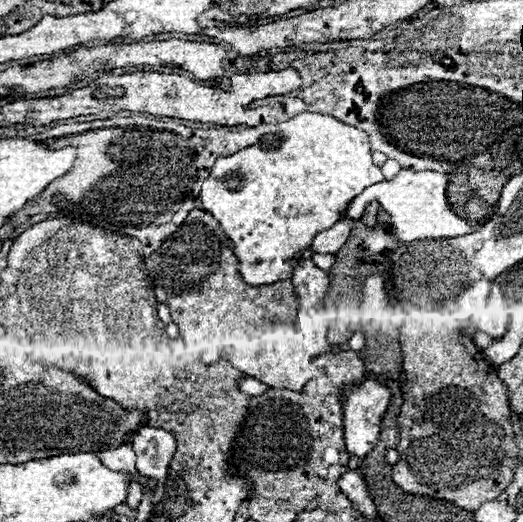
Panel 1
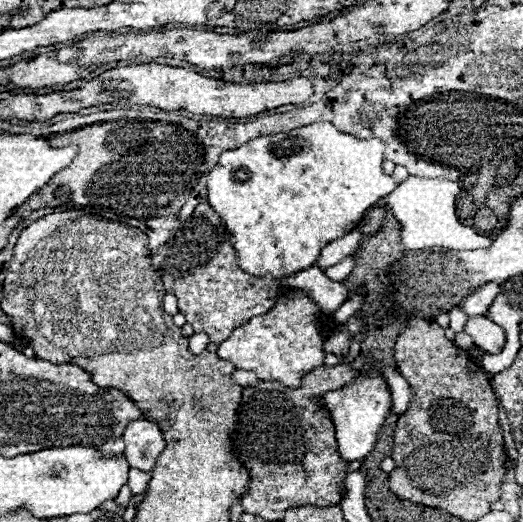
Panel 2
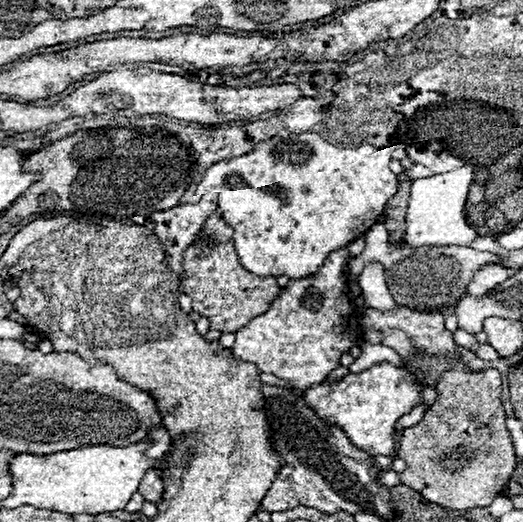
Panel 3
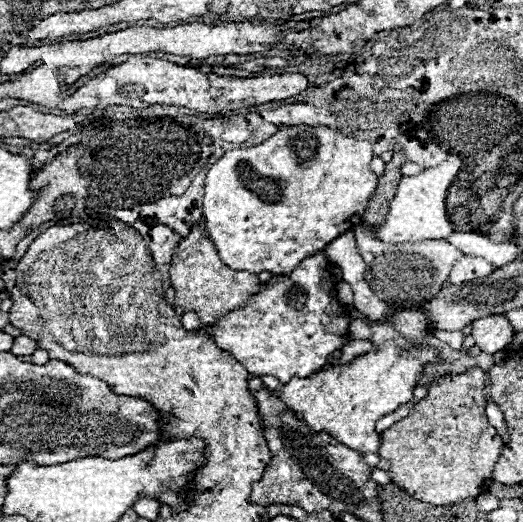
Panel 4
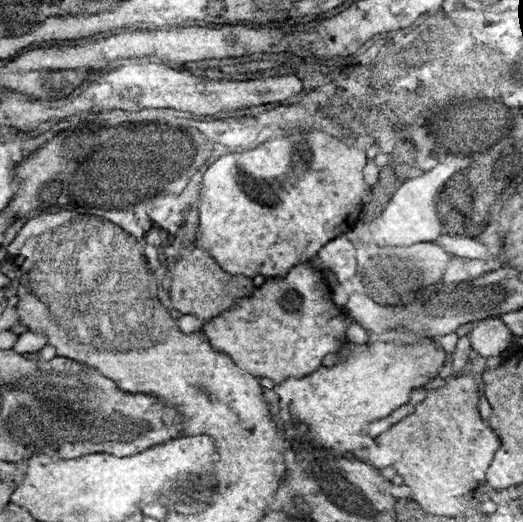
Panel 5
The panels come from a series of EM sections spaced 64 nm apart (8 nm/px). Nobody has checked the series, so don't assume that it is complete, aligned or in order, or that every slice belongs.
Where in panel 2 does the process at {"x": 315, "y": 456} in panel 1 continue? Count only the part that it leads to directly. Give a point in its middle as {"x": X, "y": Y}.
{"x": 286, "y": 440}

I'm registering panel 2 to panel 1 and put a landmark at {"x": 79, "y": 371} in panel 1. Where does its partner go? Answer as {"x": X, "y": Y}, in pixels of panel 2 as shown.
{"x": 69, "y": 364}

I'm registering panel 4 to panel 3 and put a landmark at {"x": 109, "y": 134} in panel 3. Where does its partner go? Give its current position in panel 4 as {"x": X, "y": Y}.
{"x": 117, "y": 123}

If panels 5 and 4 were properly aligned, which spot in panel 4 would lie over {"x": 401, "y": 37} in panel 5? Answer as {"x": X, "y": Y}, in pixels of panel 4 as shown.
{"x": 406, "y": 34}

